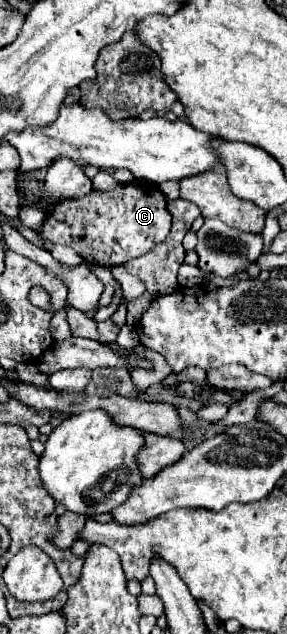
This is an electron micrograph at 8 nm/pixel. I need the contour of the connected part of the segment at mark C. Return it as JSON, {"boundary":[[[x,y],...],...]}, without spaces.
{"boundary":[[[134,180],[130,184],[118,184],[118,188],[110,192],[92,190],[80,200],[60,202],[42,224],[42,236],[78,250],[88,264],[116,266],[146,254],[152,246],[162,242],[170,232],[170,224],[170,212],[160,188],[144,180]]]}

